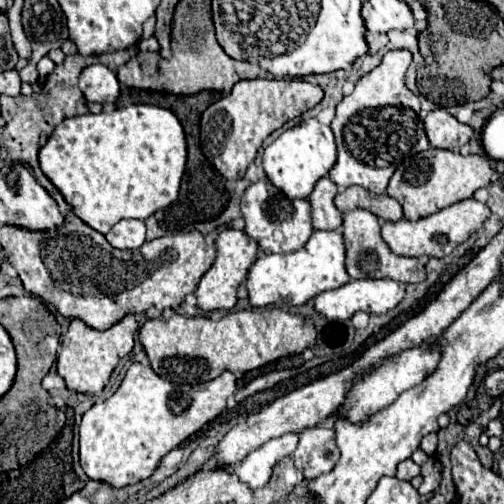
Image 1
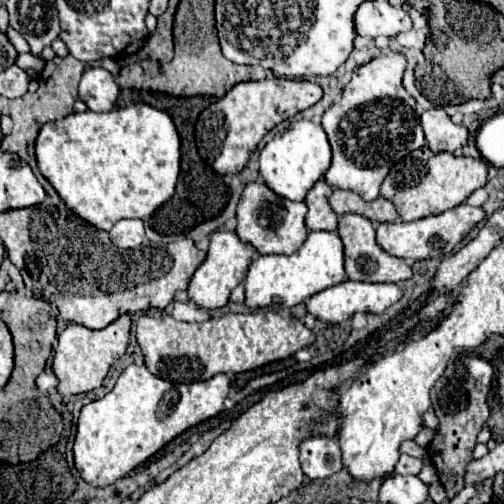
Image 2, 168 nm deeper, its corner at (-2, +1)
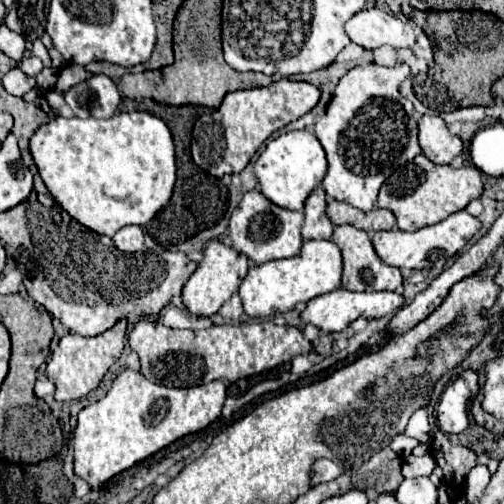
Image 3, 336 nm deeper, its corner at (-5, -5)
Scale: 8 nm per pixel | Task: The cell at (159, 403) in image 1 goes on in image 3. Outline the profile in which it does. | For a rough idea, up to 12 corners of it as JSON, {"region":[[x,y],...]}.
{"region":[[123,371],[79,413],[93,489],[219,419],[223,381],[169,389]]}

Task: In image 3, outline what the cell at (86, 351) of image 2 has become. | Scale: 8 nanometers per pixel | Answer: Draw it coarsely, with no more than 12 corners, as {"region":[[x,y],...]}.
{"region":[[127,321],[61,337],[45,369],[55,399],[97,389],[123,353]]}

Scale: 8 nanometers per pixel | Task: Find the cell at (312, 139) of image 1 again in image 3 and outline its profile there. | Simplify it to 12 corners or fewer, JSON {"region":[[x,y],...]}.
{"region":[[309,131],[269,141],[255,161],[261,193],[301,211],[327,173]]}

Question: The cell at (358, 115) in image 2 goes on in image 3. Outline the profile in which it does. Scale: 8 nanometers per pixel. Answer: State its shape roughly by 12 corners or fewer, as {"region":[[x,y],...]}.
{"region":[[407,65],[341,77],[317,119],[325,193],[371,211],[421,153]]}

